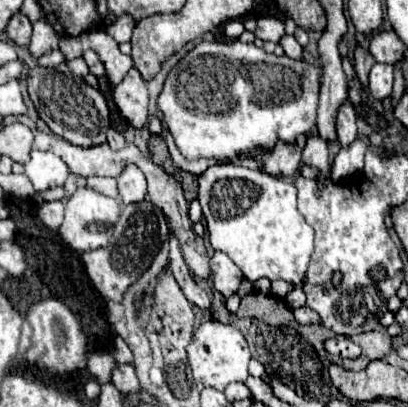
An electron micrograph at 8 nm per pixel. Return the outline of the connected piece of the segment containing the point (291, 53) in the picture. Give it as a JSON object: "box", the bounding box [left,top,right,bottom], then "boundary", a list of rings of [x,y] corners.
{"box":[279,36,303,60],"boundary":[[[283,36],[283,40],[279,42],[285,50],[285,54],[293,60],[301,60],[301,54],[303,54],[303,48],[299,46],[299,42],[293,38],[293,36]]]}

